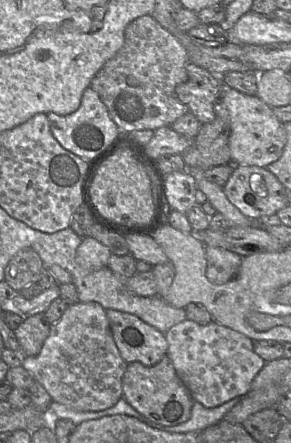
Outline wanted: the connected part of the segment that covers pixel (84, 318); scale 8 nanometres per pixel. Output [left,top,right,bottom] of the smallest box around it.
[22,301,127,411]

